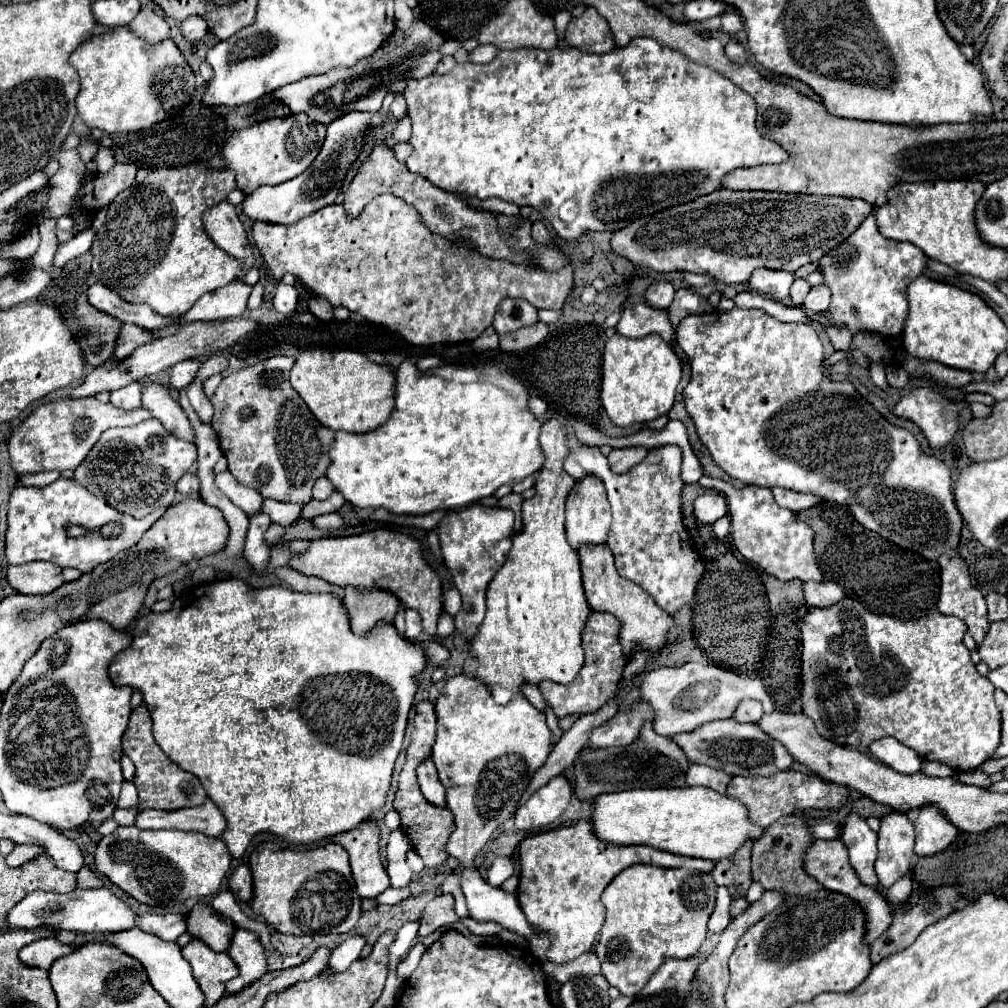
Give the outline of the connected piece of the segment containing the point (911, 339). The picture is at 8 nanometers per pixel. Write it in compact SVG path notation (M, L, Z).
M917 276L907 286L907 300L909 300L909 314L903 328L903 346L911 356L935 360L959 370L985 372L995 362L997 354L1007 348L1007 326L977 294L971 294L945 282L931 280L927 276Z

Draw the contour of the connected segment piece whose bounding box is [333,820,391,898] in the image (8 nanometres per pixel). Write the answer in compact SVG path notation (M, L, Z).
M371 820L333 840L349 852L353 880L361 898L375 898L391 886L389 874L385 872L379 856L379 828Z

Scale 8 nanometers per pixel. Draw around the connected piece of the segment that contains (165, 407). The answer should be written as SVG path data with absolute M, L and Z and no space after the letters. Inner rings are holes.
M141 382L141 402L143 408L151 412L153 418L157 418L167 432L181 436L185 440L193 440L191 424L181 410L179 402L175 402L167 390L167 386L159 382Z

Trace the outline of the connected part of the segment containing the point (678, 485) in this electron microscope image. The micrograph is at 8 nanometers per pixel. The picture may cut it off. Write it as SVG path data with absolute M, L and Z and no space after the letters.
M677 446L649 450L645 460L625 474L613 474L599 448L577 448L569 454L569 460L565 460L565 470L575 480L597 476L607 488L613 510L607 546L615 558L617 572L643 588L655 604L671 616L693 602L695 586L705 572L701 554L693 546L681 520L679 504L683 480L679 476L679 466L681 450Z

